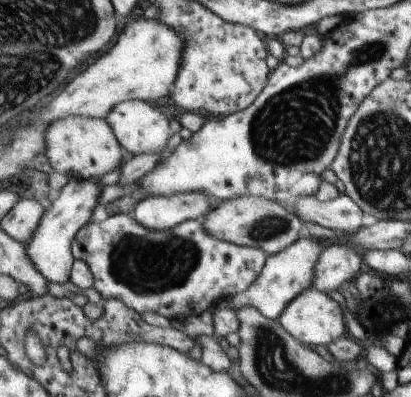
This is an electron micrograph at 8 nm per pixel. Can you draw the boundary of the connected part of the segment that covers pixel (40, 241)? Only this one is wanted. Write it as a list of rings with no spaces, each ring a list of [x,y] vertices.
[[[71,177],[60,192],[48,201],[39,230],[33,232],[31,240],[24,248],[33,266],[43,274],[47,281],[62,285],[71,282],[71,267],[74,261],[71,240],[83,226],[89,224],[94,208],[99,204],[99,198],[103,192],[100,181],[93,178],[85,180],[85,178]]]

